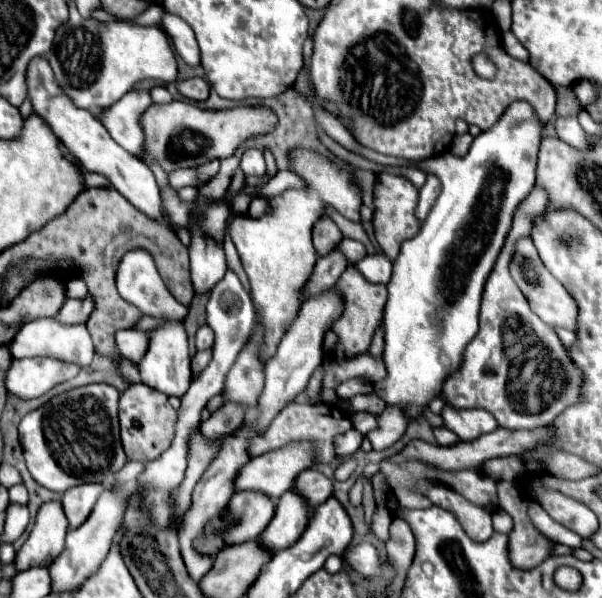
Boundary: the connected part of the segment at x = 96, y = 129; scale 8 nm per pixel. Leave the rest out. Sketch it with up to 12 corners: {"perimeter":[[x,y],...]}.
{"perimeter":[[45,57],[29,63],[35,113],[85,171],[163,221],[151,169],[75,107]]}

